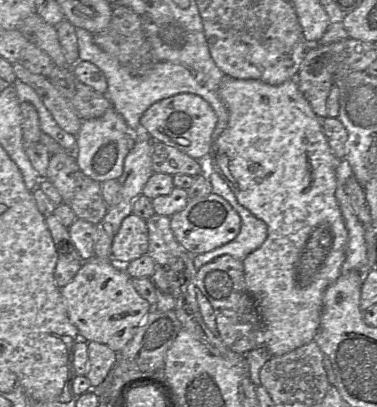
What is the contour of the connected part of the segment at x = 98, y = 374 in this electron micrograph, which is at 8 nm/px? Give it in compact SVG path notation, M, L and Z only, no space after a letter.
M89 341L88 345L88 372L86 377L91 388L96 389L105 380L111 369L119 360L119 354L105 344Z

